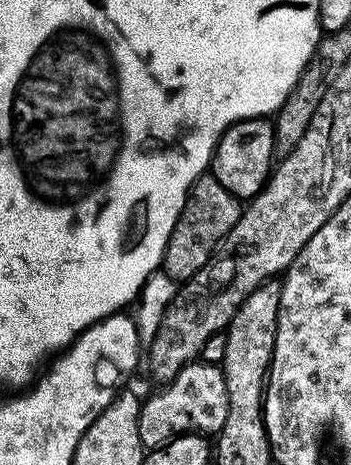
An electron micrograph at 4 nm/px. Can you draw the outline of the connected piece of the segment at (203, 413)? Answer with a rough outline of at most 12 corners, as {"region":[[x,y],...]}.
{"region":[[186,363],[142,400],[152,449],[218,433],[229,417],[222,366]]}

